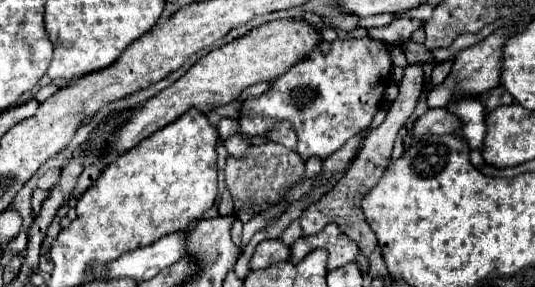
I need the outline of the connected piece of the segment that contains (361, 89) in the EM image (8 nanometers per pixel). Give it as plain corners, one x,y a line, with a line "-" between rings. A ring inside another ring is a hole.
365,35
357,39
335,39
327,55
313,51
273,81
271,87
253,101
251,111
241,109
241,133
223,141
227,153
243,157
255,135
265,135
275,121
289,121
297,133
297,153
301,159
309,159
311,155
325,159
349,137
367,129
377,115
393,69
391,49
393,45

